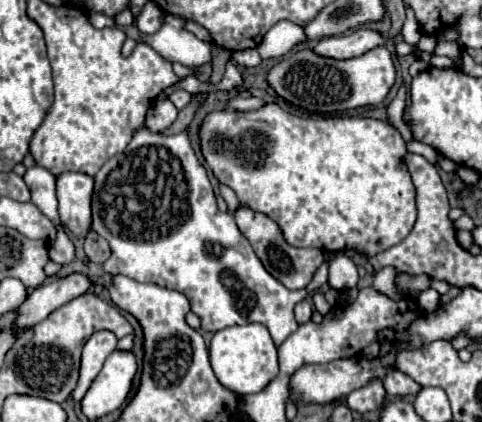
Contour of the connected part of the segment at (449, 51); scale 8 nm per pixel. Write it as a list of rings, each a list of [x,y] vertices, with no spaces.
[[[438,42],[434,50],[436,55],[448,56],[453,59],[459,68],[462,68],[461,48],[456,42]]]

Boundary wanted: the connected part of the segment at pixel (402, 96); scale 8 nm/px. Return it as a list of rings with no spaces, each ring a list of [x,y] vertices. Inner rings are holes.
[[[400,86],[398,96],[386,106],[386,116],[388,116],[388,124],[392,124],[402,134],[404,140],[412,140],[412,132],[402,116],[404,108],[406,108],[406,86]]]

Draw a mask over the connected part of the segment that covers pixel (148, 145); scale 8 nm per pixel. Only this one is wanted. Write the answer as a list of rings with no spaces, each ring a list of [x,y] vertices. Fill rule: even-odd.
[[[146,126],[140,128],[128,148],[120,156],[108,160],[108,164],[104,164],[94,180],[96,184],[92,194],[90,228],[106,238],[112,250],[102,268],[108,274],[124,274],[138,282],[154,282],[186,294],[192,312],[200,318],[204,332],[214,334],[228,326],[258,322],[268,328],[274,344],[280,346],[298,328],[294,320],[294,306],[304,300],[308,292],[314,292],[328,280],[327,261],[316,270],[310,286],[296,292],[284,288],[282,282],[266,272],[248,238],[238,230],[234,216],[218,210],[212,184],[208,180],[206,168],[192,150],[188,130],[174,136],[162,136],[150,132]]]

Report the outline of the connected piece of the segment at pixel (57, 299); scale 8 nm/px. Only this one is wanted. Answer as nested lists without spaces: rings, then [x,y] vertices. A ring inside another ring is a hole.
[[[72,274],[60,280],[54,280],[50,284],[44,284],[36,290],[32,290],[26,298],[26,302],[18,308],[18,320],[16,324],[20,328],[32,328],[36,326],[40,320],[44,320],[50,312],[54,312],[56,308],[64,306],[68,300],[82,296],[84,292],[88,292],[90,288],[90,280],[84,274]]]

